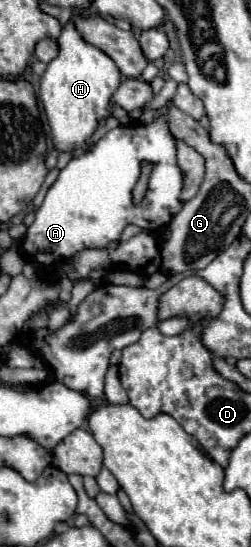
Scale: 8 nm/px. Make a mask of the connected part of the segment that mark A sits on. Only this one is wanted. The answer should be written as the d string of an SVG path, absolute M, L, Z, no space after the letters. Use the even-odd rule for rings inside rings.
M163 117L151 125L119 125L101 137L89 153L71 159L67 167L61 169L21 241L21 255L41 265L53 265L61 259L71 259L83 249L107 247L119 239L129 223L147 231L161 231L181 209L181 187L183 173L179 173L175 161L175 139L167 137ZM143 163L151 163L153 167L147 193L143 201L135 205L131 191L141 175Z

